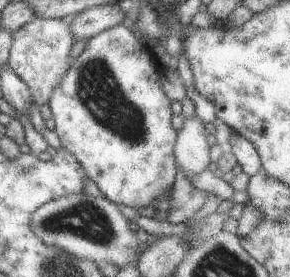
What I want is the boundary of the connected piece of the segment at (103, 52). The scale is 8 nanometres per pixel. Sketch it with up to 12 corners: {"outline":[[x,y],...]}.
{"outline":[[123,24],[88,39],[48,106],[114,204],[177,176],[162,67]]}

